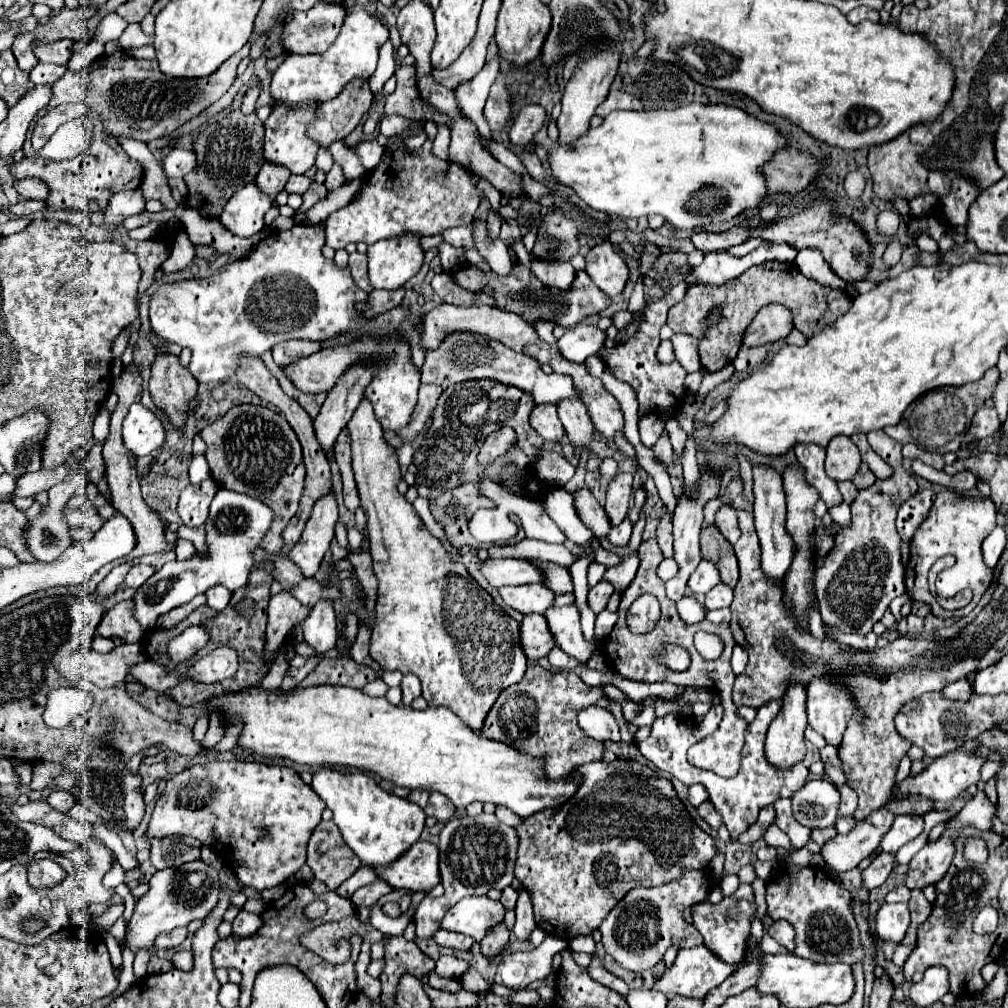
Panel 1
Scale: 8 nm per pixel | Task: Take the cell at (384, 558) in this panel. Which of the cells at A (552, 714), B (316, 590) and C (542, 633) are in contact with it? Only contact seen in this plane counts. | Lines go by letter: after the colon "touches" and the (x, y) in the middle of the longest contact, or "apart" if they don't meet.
A: touches (499, 695)
B: apart
C: touches (521, 644)

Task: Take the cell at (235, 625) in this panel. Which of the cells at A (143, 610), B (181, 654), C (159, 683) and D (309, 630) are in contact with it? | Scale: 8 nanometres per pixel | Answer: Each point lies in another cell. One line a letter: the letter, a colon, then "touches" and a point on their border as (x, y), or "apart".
A: touches (247, 580)
B: touches (203, 626)
C: touches (170, 688)
D: apart

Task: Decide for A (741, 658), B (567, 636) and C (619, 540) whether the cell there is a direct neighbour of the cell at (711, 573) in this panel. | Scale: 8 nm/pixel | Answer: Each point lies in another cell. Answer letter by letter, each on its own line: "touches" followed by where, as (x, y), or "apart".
A: apart
B: apart
C: apart

